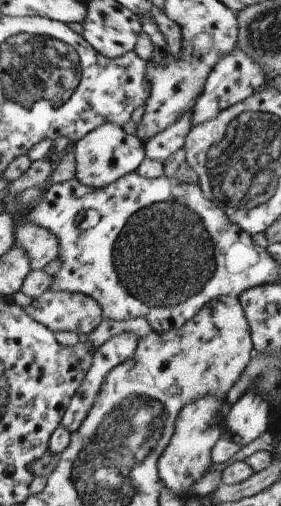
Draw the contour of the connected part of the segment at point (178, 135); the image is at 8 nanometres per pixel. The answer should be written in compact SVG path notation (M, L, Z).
M193 107L189 108L162 133L145 142L144 156L163 163L175 151L182 149L192 129L192 109Z

